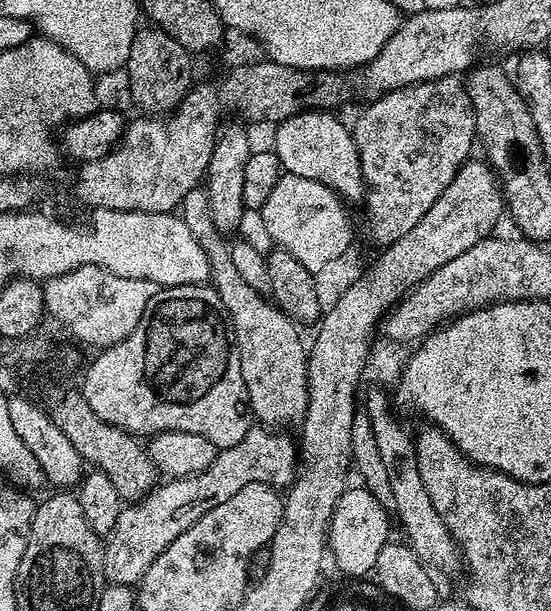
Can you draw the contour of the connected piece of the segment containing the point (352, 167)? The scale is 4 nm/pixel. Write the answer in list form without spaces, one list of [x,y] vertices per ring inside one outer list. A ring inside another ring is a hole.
[[[310,109],[282,119],[274,128],[276,152],[282,170],[286,174],[307,177],[331,187],[338,196],[351,201],[364,200],[367,193],[358,147],[354,143],[352,130],[323,109]]]

